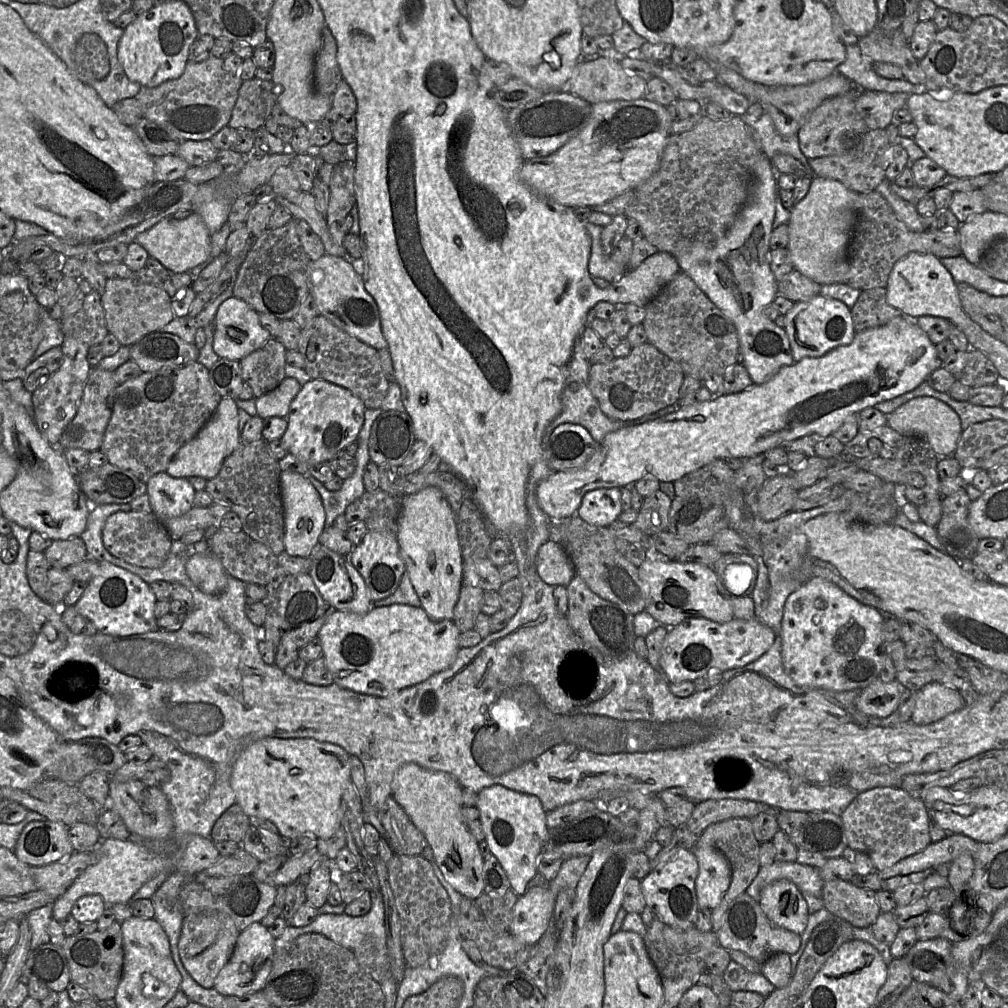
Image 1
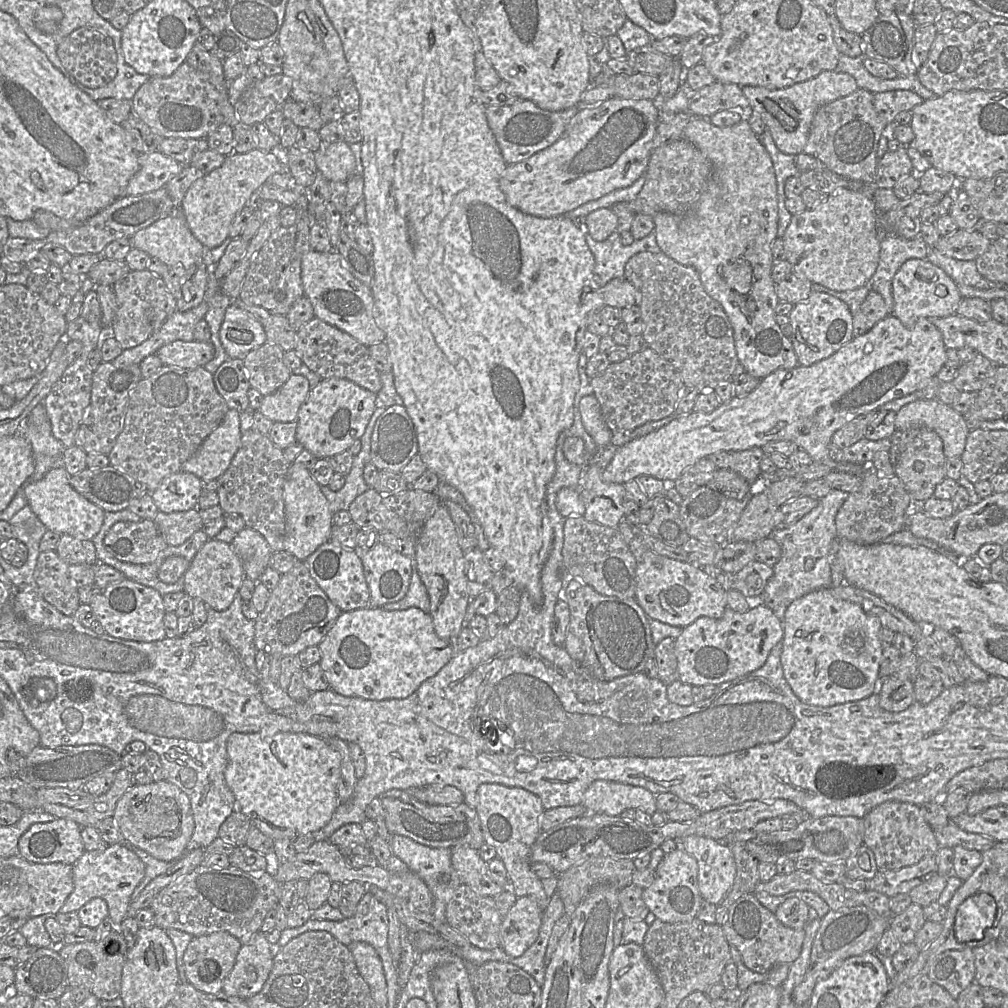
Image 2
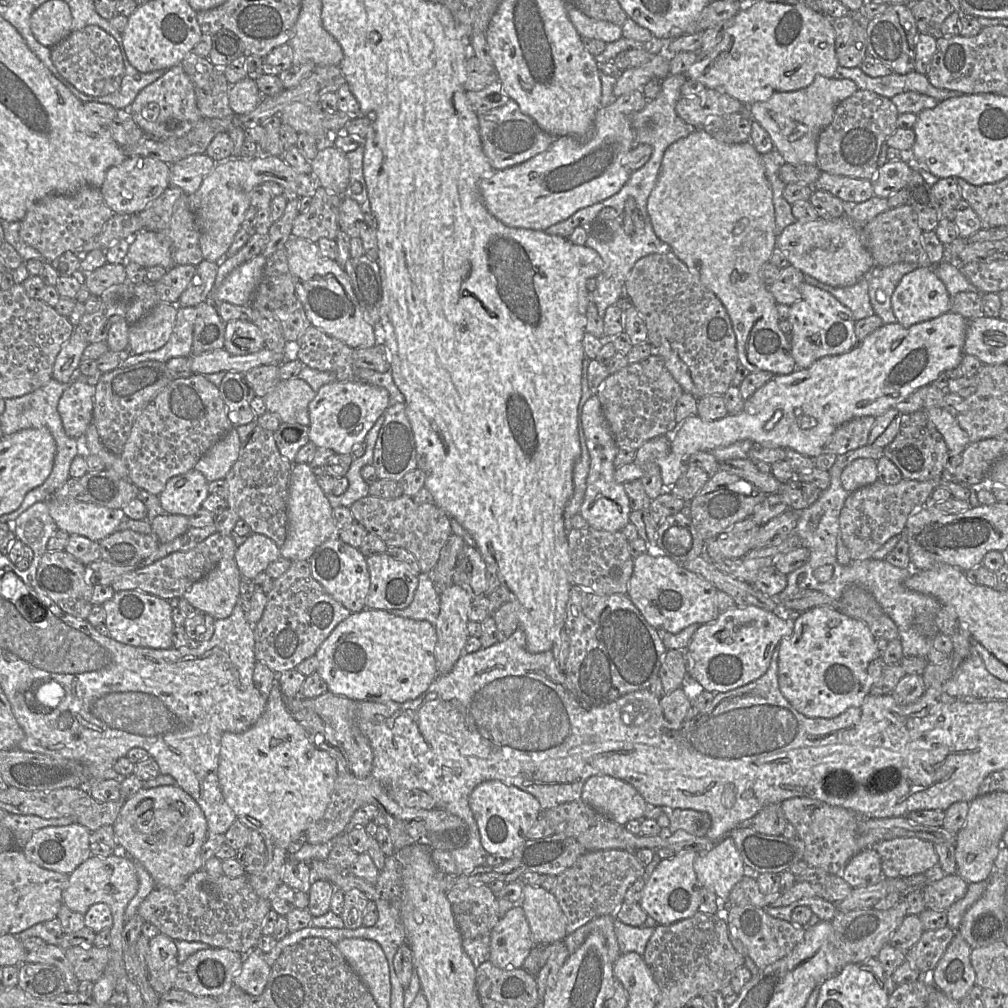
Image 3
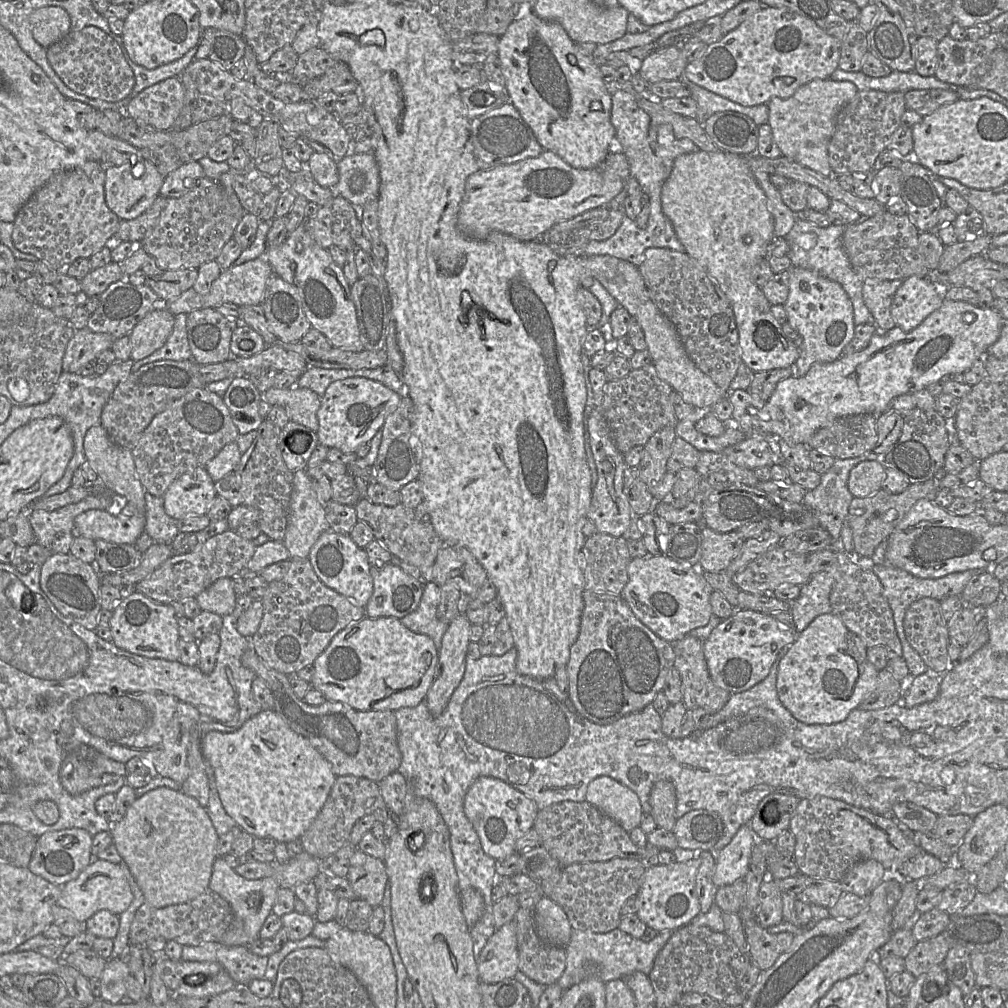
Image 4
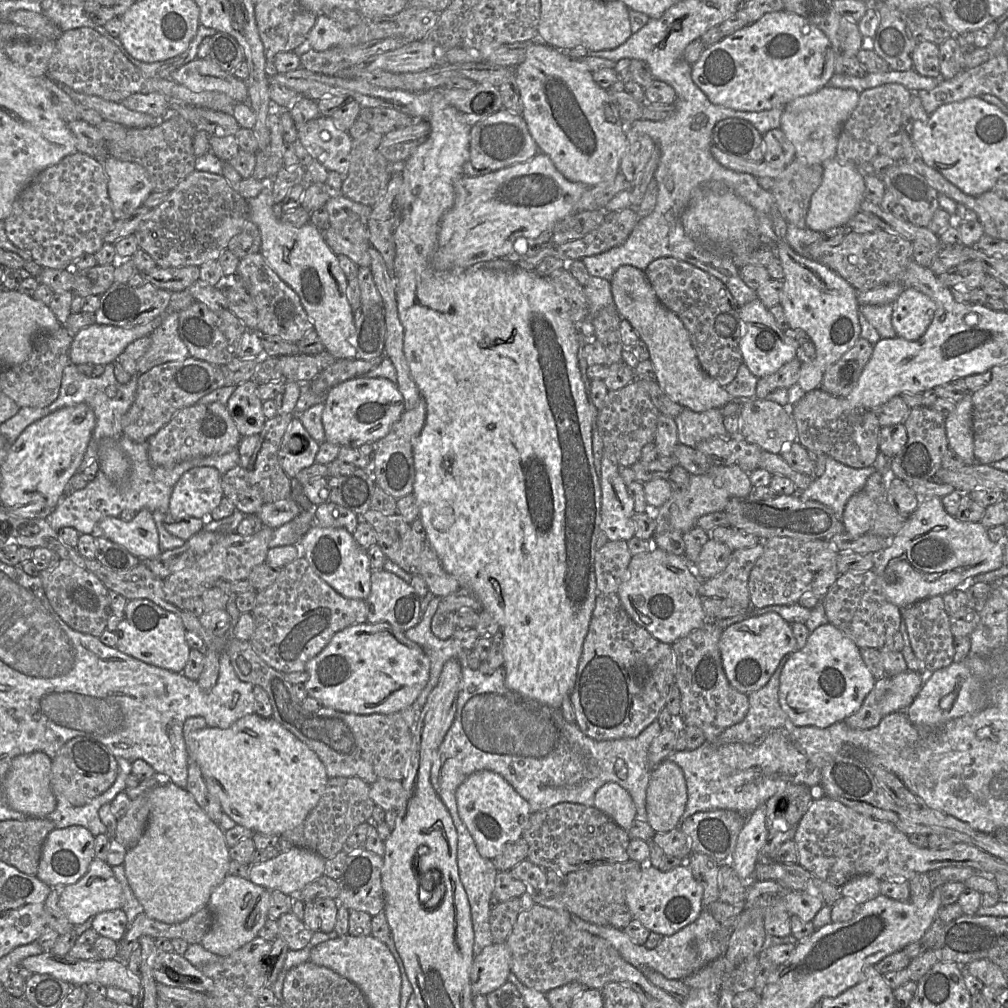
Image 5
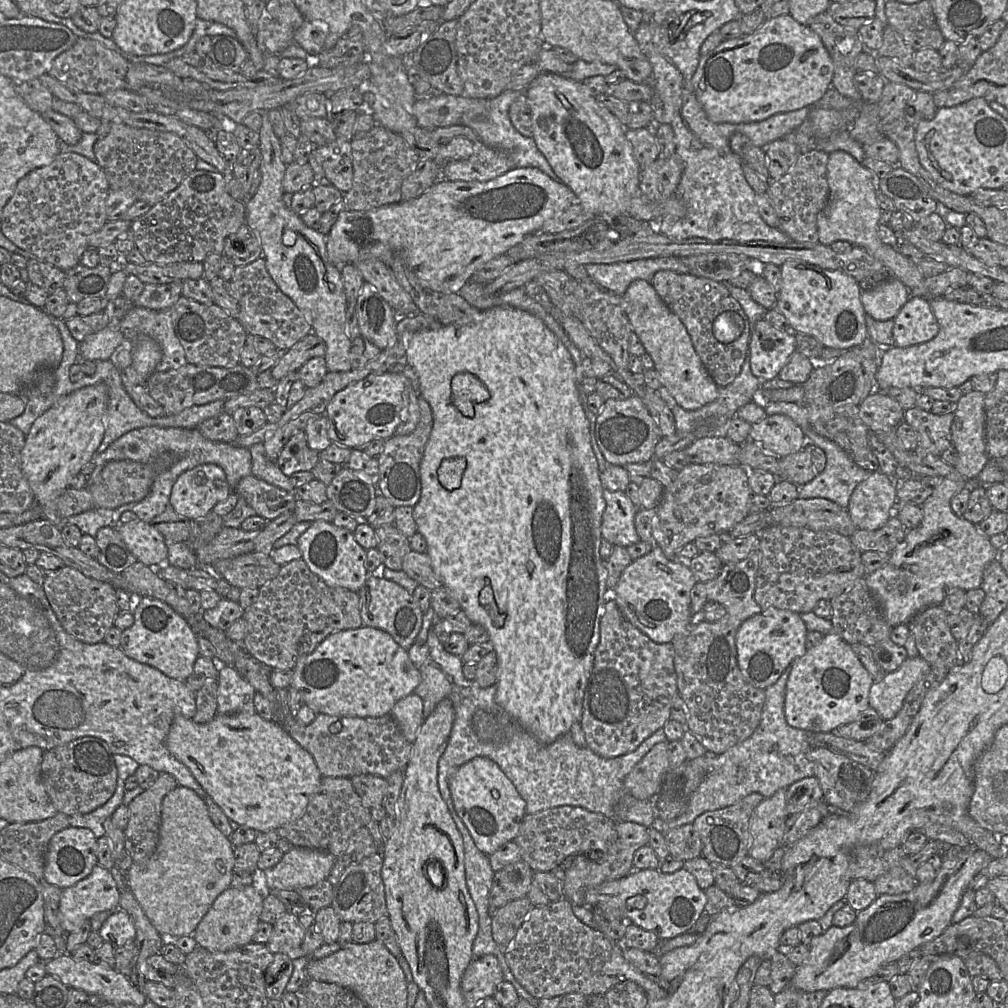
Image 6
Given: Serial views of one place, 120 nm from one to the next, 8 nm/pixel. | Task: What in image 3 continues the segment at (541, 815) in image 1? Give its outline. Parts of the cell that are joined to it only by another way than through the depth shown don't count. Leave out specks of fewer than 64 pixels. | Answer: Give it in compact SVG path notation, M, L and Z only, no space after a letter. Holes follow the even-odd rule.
M499 780L478 784L470 794L469 805L476 819L480 841L489 853L507 860L527 840L527 833L541 816L539 801L532 794ZM524 883L522 908L534 945L548 945L564 941L567 936L567 919L553 893L541 886Z

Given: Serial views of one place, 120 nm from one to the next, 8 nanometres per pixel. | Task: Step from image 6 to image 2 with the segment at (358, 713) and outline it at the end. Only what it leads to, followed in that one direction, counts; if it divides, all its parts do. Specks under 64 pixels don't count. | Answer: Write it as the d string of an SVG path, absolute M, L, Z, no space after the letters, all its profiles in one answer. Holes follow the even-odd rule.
M368 606L342 612L318 647L329 689L367 700L409 697L455 655L455 642L438 637L431 615L416 607L389 611Z

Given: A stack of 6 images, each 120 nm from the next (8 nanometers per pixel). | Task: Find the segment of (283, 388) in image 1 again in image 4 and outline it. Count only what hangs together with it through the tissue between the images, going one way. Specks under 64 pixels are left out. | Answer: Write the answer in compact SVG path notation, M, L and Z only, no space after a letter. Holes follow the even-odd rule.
M293 385L287 389L271 387L262 394L262 399L272 406L282 406L289 420L317 432L317 412L321 405L321 397L312 390Z

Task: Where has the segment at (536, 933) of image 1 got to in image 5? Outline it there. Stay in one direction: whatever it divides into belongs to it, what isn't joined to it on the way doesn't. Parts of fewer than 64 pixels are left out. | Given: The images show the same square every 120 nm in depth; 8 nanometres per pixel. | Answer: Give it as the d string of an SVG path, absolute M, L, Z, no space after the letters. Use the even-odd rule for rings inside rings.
M492 943L474 957L470 972L473 996L487 995L504 983L511 972L511 955L505 943Z

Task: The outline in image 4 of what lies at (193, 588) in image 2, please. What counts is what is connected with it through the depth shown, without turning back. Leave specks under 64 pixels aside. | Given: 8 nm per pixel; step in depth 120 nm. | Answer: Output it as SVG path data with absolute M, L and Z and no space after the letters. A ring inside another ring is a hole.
M220 578L199 593L195 599L202 611L226 616L235 610L236 598L233 579Z

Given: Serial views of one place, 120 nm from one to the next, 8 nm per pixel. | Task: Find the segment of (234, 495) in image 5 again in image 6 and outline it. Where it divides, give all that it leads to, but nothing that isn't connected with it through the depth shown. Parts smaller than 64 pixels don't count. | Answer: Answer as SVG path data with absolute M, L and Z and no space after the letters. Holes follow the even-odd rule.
M252 474L242 478L234 492L243 497L256 514L267 521L293 512L297 501L294 492L276 487Z

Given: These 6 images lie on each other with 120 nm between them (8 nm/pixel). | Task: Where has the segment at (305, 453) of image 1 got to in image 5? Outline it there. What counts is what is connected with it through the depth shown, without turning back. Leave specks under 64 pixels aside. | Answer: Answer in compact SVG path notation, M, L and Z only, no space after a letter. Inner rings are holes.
M357 377L332 388L324 402L322 424L325 440L340 447L359 448L386 436L405 411L398 386L385 378Z

